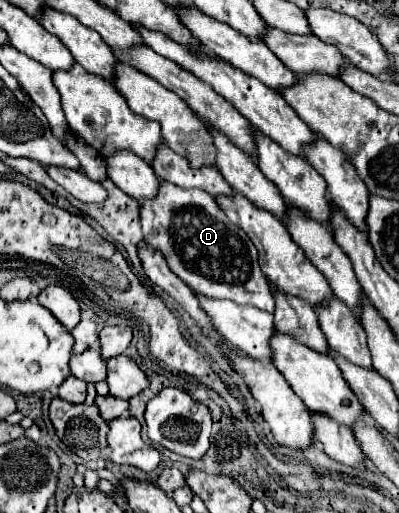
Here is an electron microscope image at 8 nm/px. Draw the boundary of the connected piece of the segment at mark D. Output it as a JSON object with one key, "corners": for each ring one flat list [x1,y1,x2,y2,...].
{"corners":[[161,180,155,198,141,200,141,228,145,242,161,250,173,274,187,286,209,298,227,298,235,304,253,304,259,310,273,312,275,300,269,282,257,266,257,250,249,236,229,222,211,194,205,190,181,190]]}

